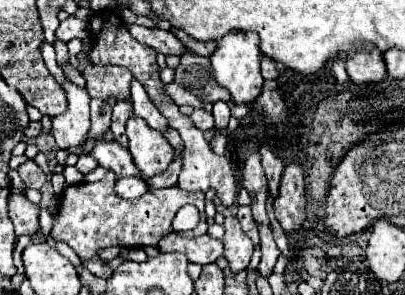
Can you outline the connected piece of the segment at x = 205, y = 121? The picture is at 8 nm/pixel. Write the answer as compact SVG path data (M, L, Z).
M195 110L195 112L191 114L191 120L195 122L195 126L197 126L199 130L211 130L211 128L215 128L215 124L213 124L213 114L207 112L207 110Z

